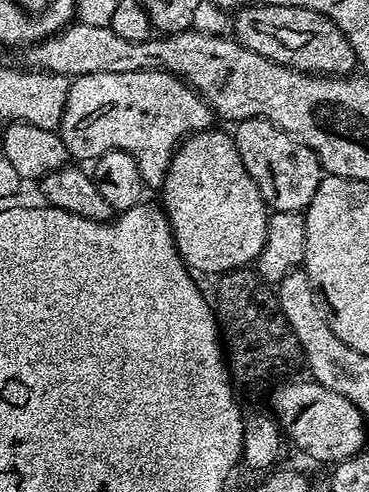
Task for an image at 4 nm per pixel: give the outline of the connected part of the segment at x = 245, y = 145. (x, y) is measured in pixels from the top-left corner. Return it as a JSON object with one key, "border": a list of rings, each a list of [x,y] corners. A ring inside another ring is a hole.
{"border":[[[247,118],[235,123],[234,137],[238,156],[242,156],[242,164],[246,164],[246,172],[250,172],[254,184],[258,184],[258,192],[262,192],[273,211],[303,212],[308,209],[322,177],[320,161],[313,150],[265,118]]]}

